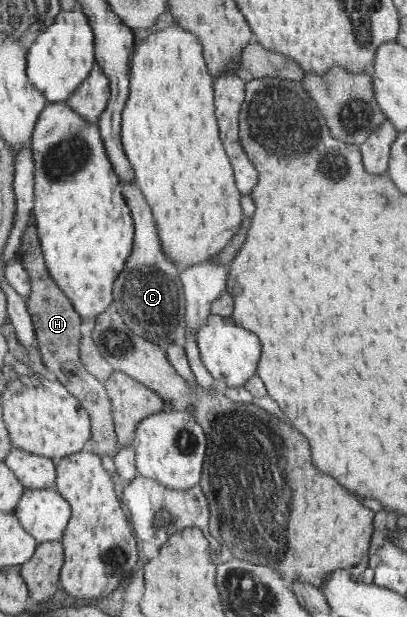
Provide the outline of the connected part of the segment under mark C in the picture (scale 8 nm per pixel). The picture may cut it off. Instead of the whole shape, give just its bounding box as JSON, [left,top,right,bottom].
[113,180,186,351]

